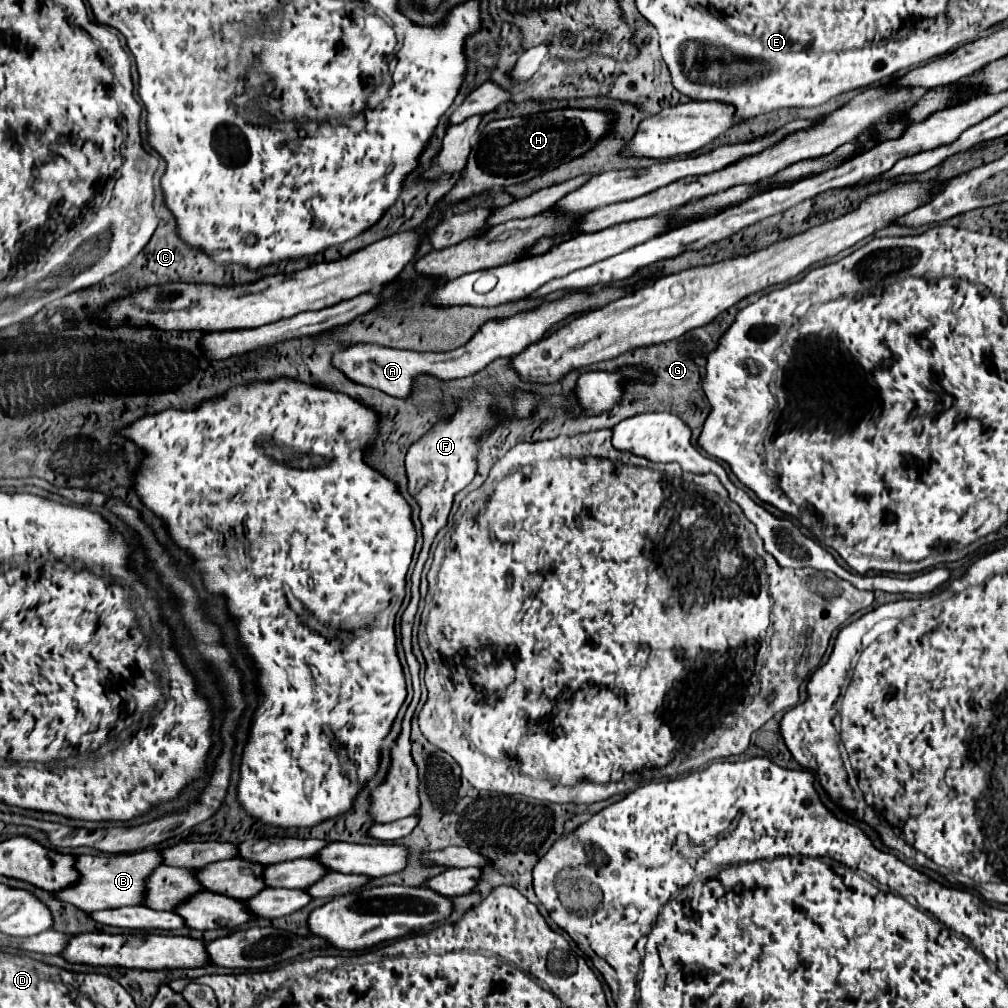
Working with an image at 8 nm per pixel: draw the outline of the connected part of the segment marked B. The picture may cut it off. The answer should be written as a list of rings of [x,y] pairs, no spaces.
[[[139,850],[131,854],[97,854],[97,856],[79,856],[77,870],[81,872],[81,880],[73,888],[65,888],[57,892],[57,898],[69,902],[85,912],[105,910],[105,908],[121,908],[121,906],[135,906],[145,902],[145,880],[151,876],[153,868],[163,864],[161,850]]]

